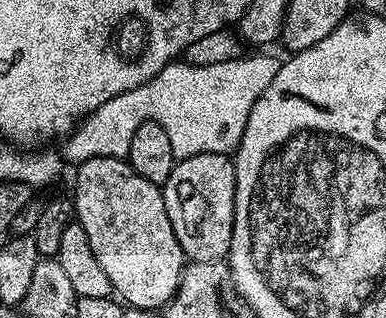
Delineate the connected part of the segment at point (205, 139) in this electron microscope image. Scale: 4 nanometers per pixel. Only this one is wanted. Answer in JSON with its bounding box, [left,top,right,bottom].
[64,54,282,166]

